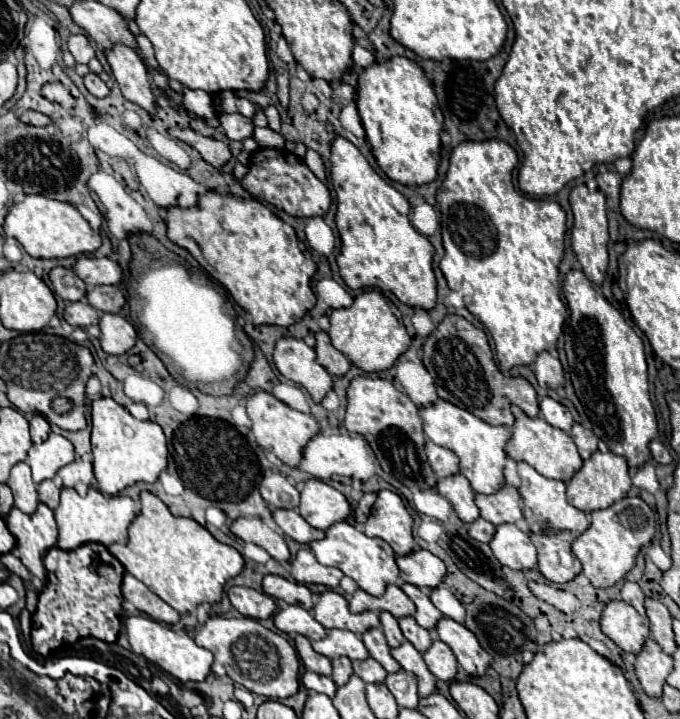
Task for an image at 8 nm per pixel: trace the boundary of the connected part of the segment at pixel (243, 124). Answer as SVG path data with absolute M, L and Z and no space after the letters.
M220 113L218 119L220 119L220 123L222 123L224 131L226 131L226 137L232 139L232 141L244 141L244 139L252 137L252 133L254 133L252 119L244 117L240 113L230 113L230 115Z

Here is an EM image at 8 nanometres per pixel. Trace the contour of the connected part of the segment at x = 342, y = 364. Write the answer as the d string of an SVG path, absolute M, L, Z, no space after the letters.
M318 331L314 337L316 337L316 347L314 347L314 351L316 351L316 361L318 361L332 377L344 375L344 373L348 371L350 363L348 363L348 359L346 359L338 349L332 347L328 333Z

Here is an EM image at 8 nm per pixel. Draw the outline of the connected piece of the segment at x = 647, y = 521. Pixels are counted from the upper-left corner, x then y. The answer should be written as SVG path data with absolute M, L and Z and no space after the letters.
M622 497L610 507L590 513L590 527L574 539L572 553L580 559L582 573L594 587L610 587L624 579L624 575L634 567L640 547L648 545L654 537L654 525L654 513L640 497Z

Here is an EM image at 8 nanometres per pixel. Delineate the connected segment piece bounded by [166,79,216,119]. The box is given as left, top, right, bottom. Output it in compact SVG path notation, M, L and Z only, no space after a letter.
M166 79L166 83L168 83L168 87L170 87L174 93L178 93L178 95L182 97L182 103L184 103L184 107L186 107L188 111L196 113L198 117L206 117L206 119L216 117L216 111L214 111L214 107L212 107L212 97L210 97L206 91L188 89L188 87L180 85L180 81L174 81L174 79L172 79L172 81Z

